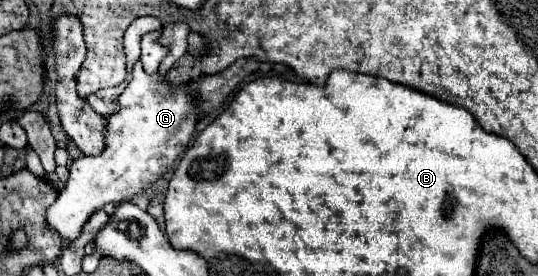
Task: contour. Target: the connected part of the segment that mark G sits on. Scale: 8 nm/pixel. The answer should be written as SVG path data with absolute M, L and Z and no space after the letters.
M138 61L132 71L132 81L120 95L120 111L108 117L106 151L98 157L84 155L72 161L66 189L58 193L58 199L48 209L48 225L66 241L74 241L94 211L102 209L106 203L118 205L130 201L132 195L158 181L186 151L196 123L198 101L192 99L190 85L170 87L158 73L148 75Z

